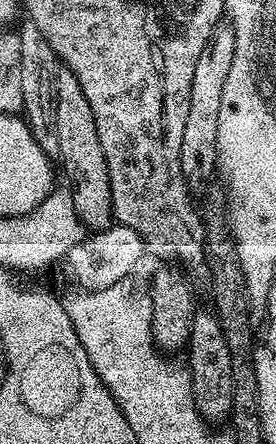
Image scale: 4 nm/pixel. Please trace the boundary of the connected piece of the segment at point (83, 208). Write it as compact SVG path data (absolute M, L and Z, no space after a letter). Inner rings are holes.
M60 68L55 82L56 120L58 126L60 149L59 161L64 161L64 170L68 173L74 208L78 212L80 222L92 232L108 230L114 224L112 201L110 200L110 176L106 168L106 156L102 156L102 143L98 140L98 127L94 125L94 112L90 112L90 104L82 92L82 84L78 84L78 76L67 68Z

